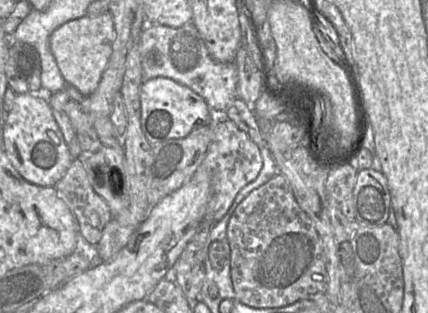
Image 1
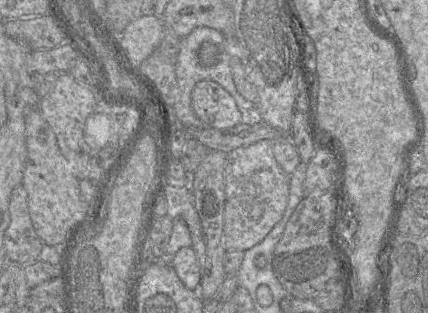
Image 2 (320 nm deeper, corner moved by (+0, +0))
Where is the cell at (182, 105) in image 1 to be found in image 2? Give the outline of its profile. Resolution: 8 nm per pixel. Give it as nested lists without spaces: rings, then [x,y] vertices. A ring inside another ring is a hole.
[[[212,80],[198,82],[191,94],[192,107],[206,127],[230,129],[242,123],[233,96]]]

